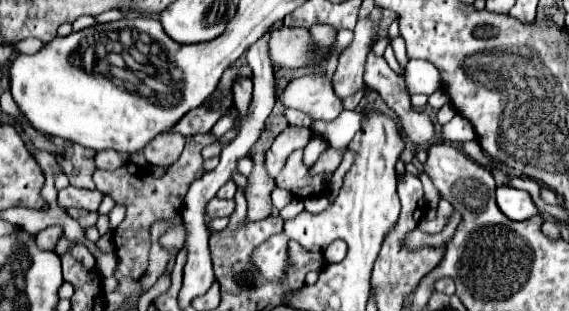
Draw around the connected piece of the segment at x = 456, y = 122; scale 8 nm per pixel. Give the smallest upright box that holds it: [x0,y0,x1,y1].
[441,113,475,143]

